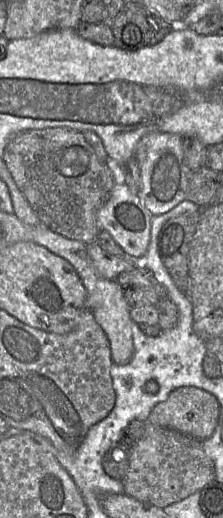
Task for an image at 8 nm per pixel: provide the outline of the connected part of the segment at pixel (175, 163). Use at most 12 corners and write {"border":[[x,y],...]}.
{"border":[[146,134],[134,157],[152,216],[186,199],[181,136]]}

